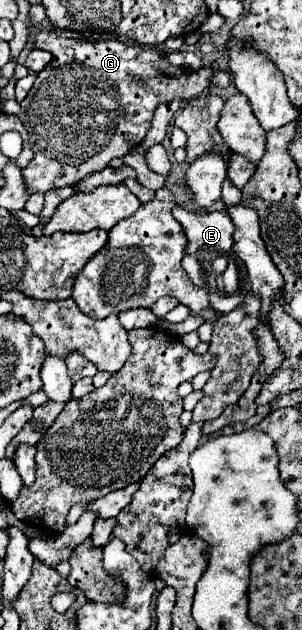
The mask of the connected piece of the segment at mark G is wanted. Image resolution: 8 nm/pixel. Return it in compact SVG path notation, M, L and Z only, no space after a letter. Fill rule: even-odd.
M40 28L36 46L40 50L52 52L54 60L42 72L38 72L32 90L20 102L22 110L18 118L22 120L22 124L26 124L30 136L38 136L38 140L32 140L34 160L32 164L28 164L28 168L22 170L30 194L74 186L74 182L82 180L84 176L106 168L112 158L126 156L144 140L154 110L162 102L192 100L200 96L208 86L218 85L224 88L232 82L228 71L205 67L200 72L188 72L184 66L172 66L168 62L168 56L156 48L134 46L118 40L78 42L58 36L52 28Z

